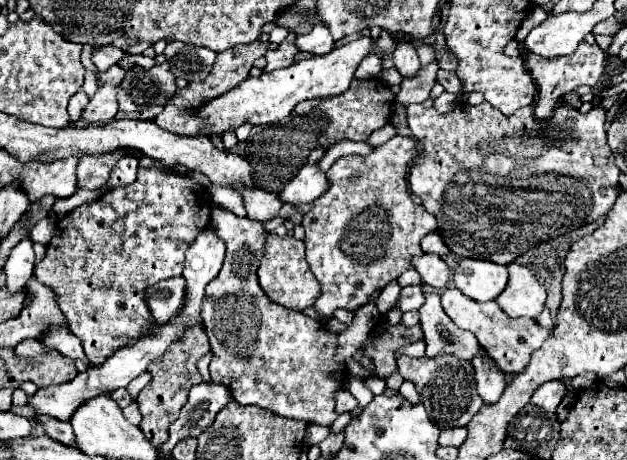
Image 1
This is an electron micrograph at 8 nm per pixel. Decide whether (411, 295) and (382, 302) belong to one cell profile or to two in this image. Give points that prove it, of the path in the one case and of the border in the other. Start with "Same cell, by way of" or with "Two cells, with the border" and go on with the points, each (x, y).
Two cells, with the border (392, 309), (392, 307), (397, 303), (402, 288)

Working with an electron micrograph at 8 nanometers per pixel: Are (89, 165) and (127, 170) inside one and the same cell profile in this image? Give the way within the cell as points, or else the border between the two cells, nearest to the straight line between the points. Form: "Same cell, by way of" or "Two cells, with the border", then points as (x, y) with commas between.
Two cells, with the border (107, 185), (107, 182), (110, 178), (110, 174), (114, 166), (117, 164), (117, 162), (119, 162), (119, 160), (121, 160), (122, 158), (131, 156)

